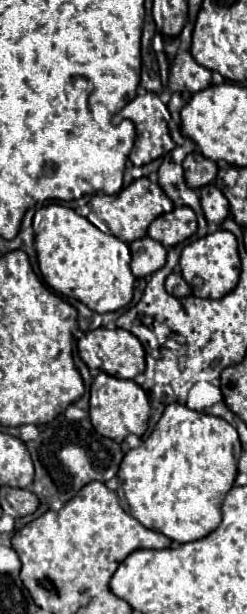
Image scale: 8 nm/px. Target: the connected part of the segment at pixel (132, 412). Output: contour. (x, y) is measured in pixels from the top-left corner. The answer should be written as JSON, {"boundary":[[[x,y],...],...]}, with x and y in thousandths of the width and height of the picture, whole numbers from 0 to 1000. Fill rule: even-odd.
{"boundary":[[[405,607],[364,630],[364,686],[413,712],[462,718],[502,718],[526,705],[575,712],[591,705],[591,689],[607,679],[607,656],[567,627],[543,621],[502,621],[437,607]]]}

